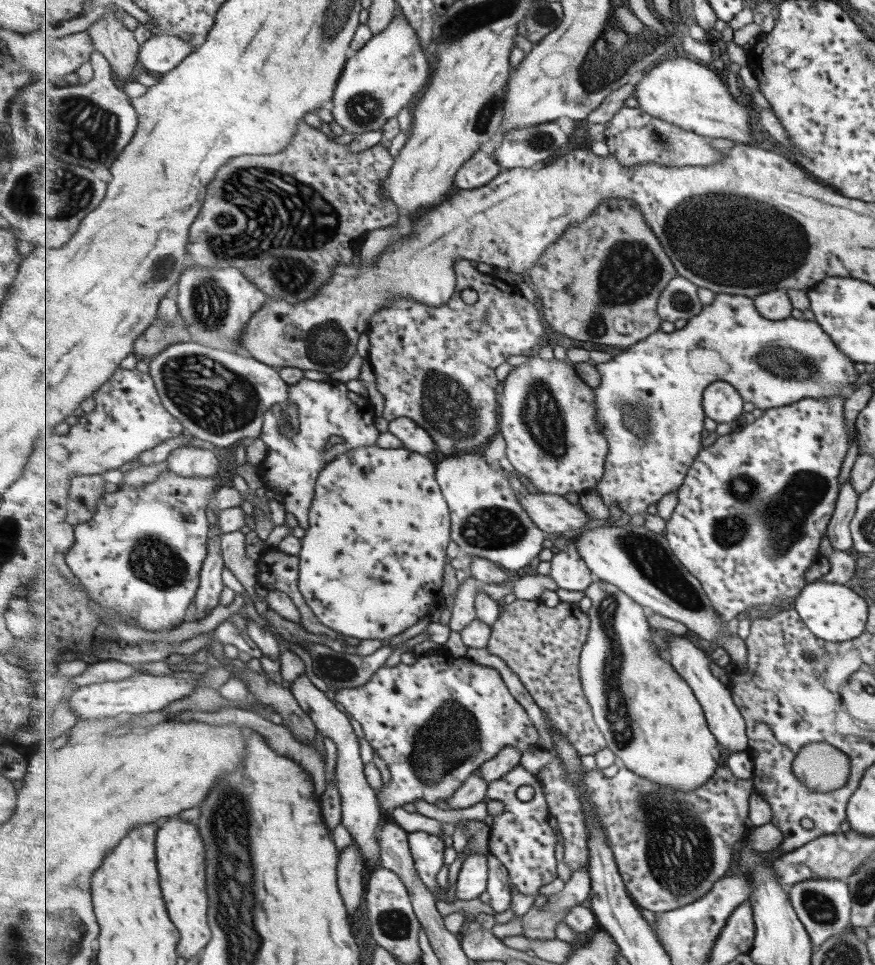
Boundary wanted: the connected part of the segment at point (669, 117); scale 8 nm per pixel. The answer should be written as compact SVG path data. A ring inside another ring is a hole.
M688 57L669 58L653 68L636 84L639 107L654 118L665 120L687 131L712 138L728 138L737 144L753 142L749 110L736 100L714 70Z

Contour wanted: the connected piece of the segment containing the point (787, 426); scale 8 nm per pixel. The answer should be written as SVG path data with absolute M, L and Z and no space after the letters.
M831 396L831 398L806 398L799 400L781 408L771 408L762 413L757 413L755 420L751 424L745 425L742 430L732 431L727 435L718 437L716 441L700 452L700 455L690 471L687 473L686 482L683 483L679 492L677 492L678 503L666 521L665 535L670 547L674 550L674 554L680 559L680 562L697 577L709 598L712 610L719 614L719 618L723 622L729 622L737 616L737 614L745 612L752 607L761 604L772 604L779 606L776 602L789 600L789 598L799 597L806 586L807 580L803 580L803 575L807 574L807 568L814 563L817 556L817 544L819 538L825 530L825 526L830 523L829 514L833 512L833 504L837 496L837 474L839 474L839 466L841 460L845 456L845 448L847 448L847 438L849 432L845 432L843 426L843 412L841 406L845 398L842 396Z

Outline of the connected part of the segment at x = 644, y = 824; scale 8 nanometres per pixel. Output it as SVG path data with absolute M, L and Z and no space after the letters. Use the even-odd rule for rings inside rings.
M620 760L617 773L612 777L600 776L599 769L582 773L581 781L593 804L595 816L601 820L609 846L615 854L615 862L623 876L623 882L636 904L655 914L677 910L702 899L717 880L725 877L727 868L733 870L735 854L741 848L749 822L749 800L755 791L753 778L743 780L735 776L729 765L718 768L710 782L693 792L673 790L671 786L655 784L629 770Z

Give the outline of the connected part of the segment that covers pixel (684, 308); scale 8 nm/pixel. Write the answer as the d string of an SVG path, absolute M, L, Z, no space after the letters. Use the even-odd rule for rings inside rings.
M677 275L668 285L659 299L659 316L667 322L674 323L684 318L689 320L697 316L705 305L701 304L697 284Z

